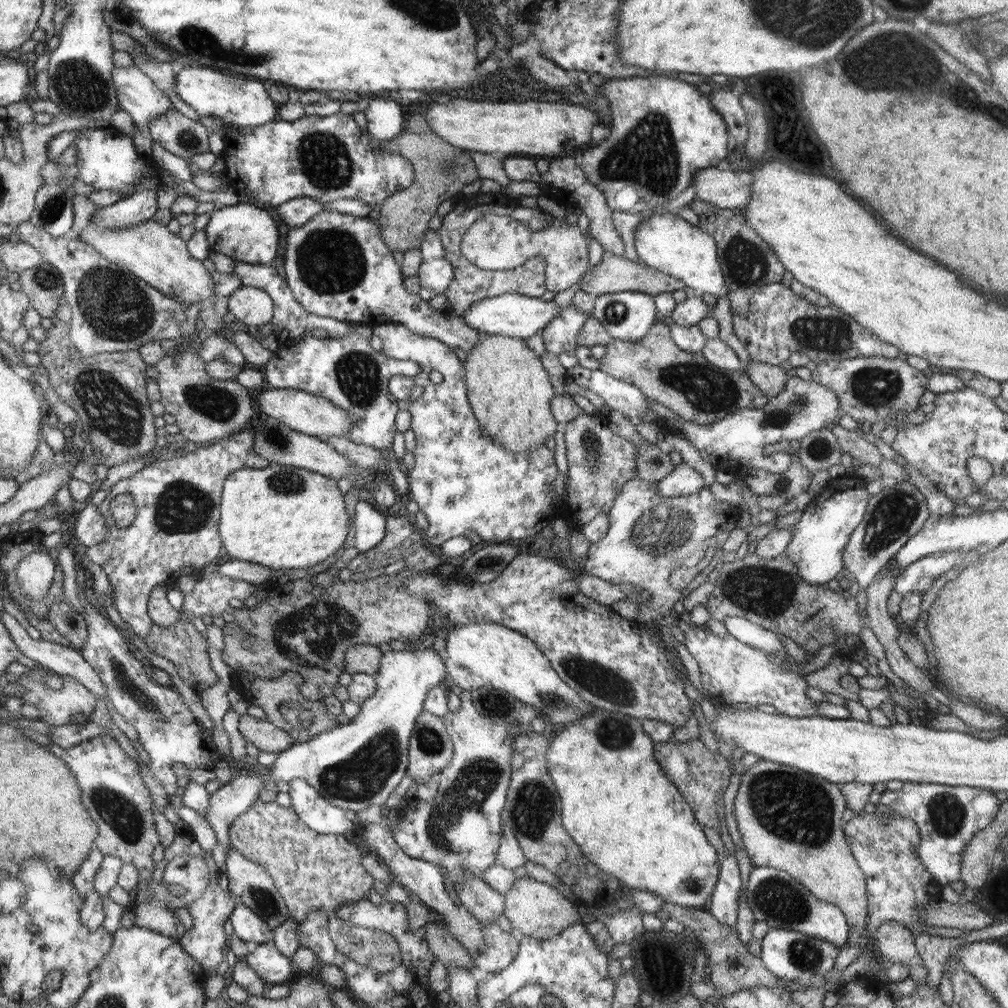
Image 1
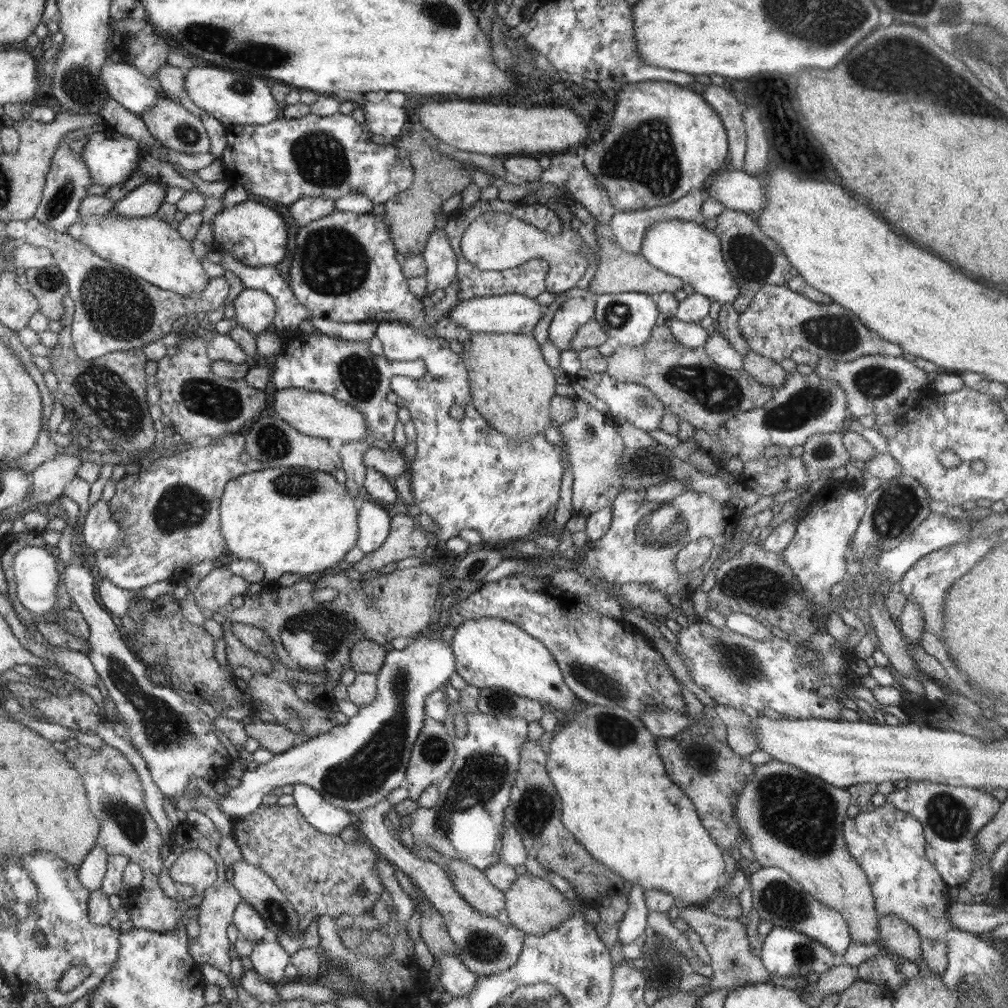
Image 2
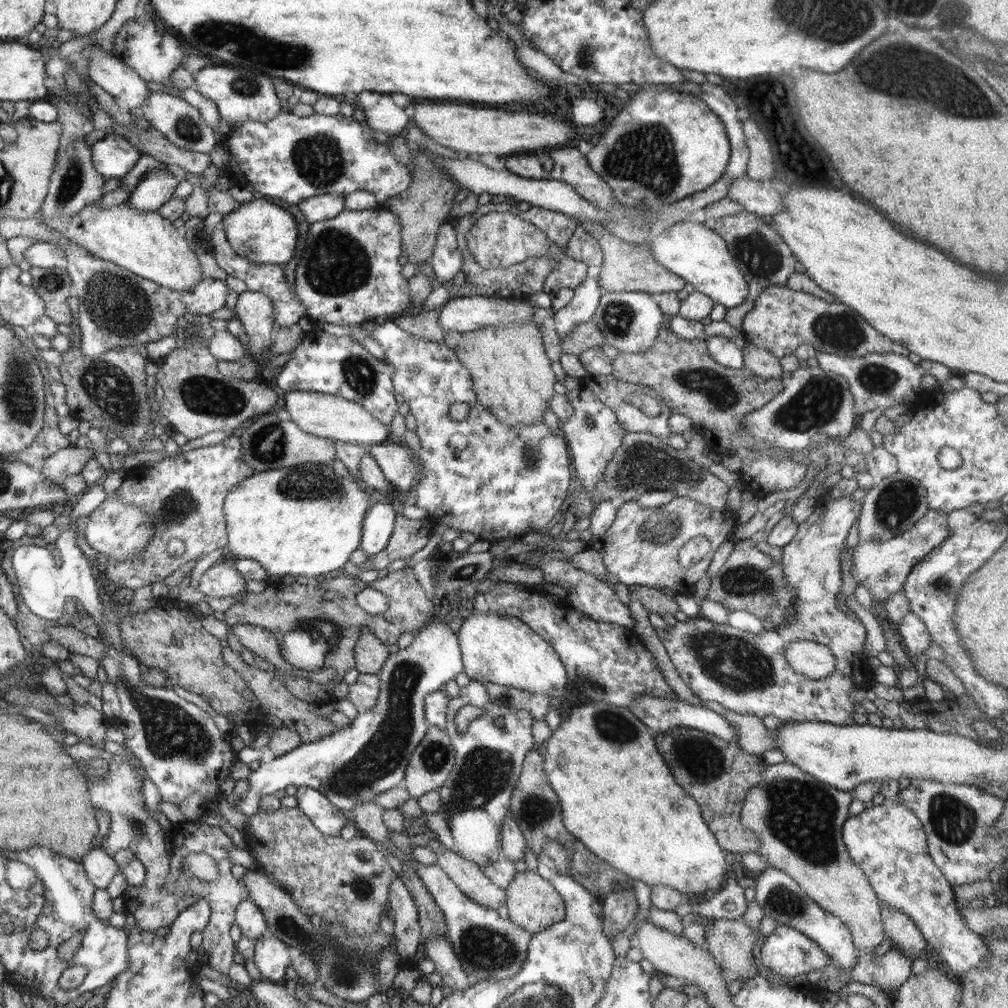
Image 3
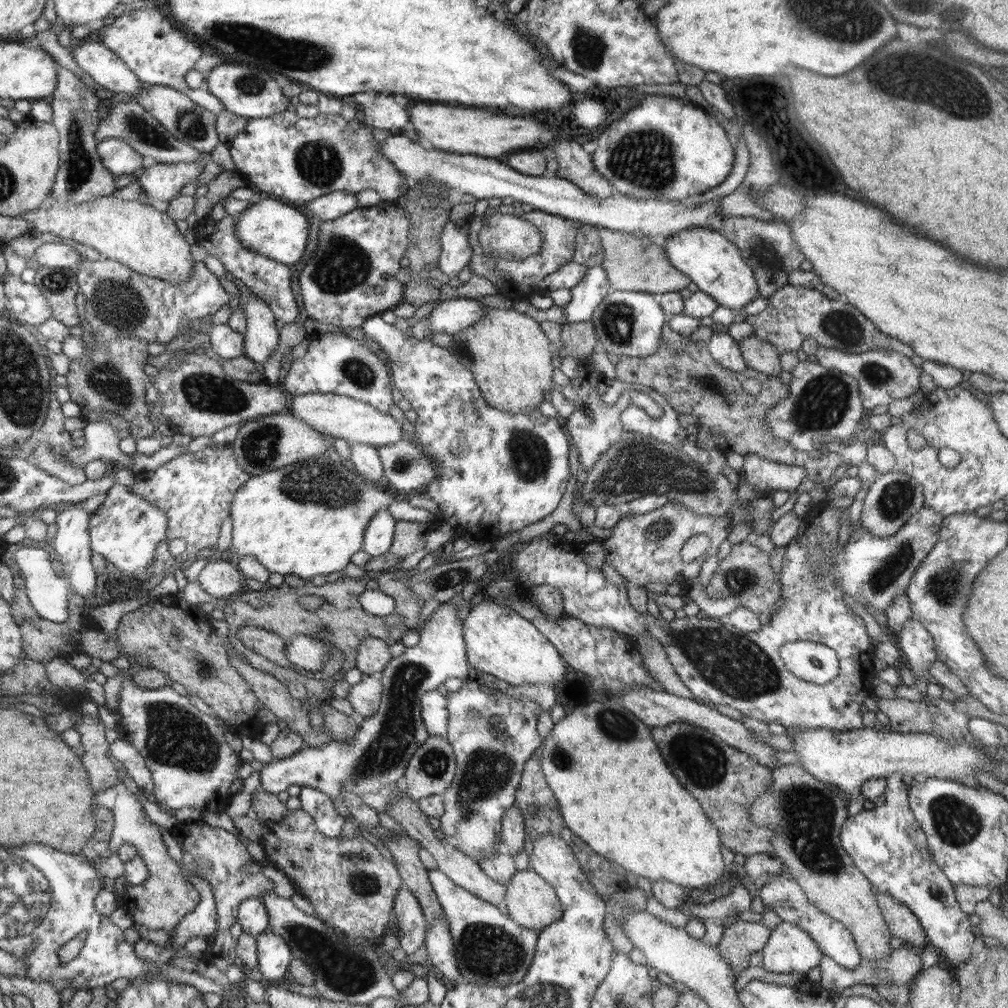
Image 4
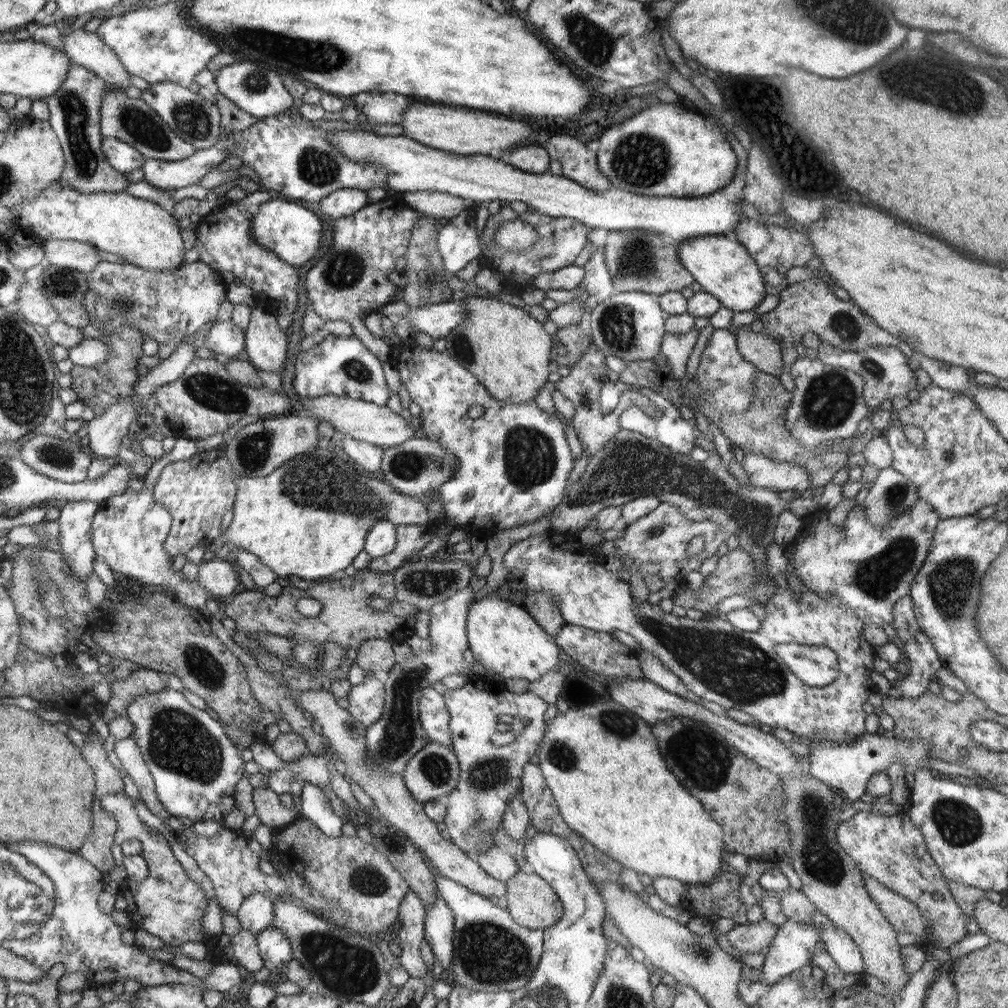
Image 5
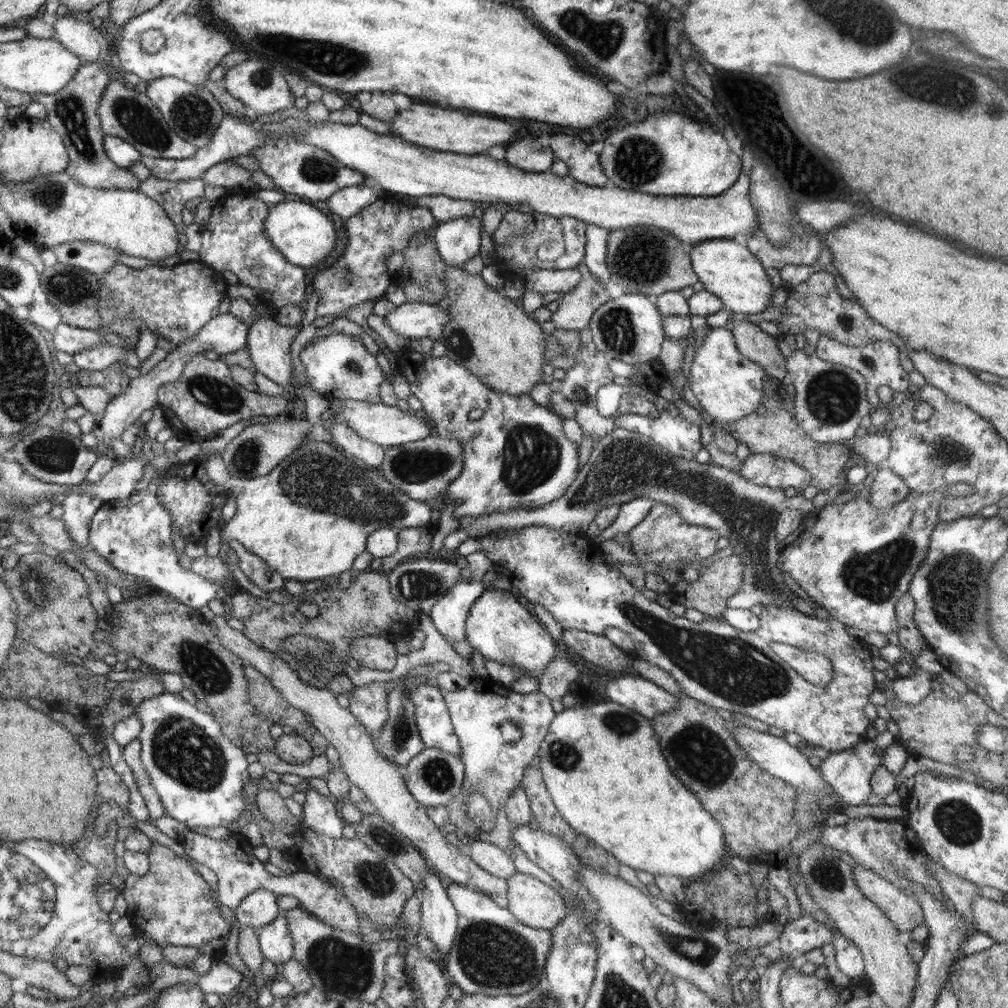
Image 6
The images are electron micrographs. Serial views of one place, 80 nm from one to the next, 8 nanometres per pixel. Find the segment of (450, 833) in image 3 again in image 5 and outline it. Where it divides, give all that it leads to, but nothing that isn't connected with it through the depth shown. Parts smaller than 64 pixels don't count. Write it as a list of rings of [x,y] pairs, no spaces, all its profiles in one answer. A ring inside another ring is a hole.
[[[471,680],[459,690],[442,689],[442,694],[450,716],[451,749],[459,760],[458,782],[456,789],[445,800],[447,813],[443,822],[450,840],[471,856],[495,845],[492,835],[501,826],[508,803],[519,794],[523,766],[534,759],[535,752],[542,744],[547,730],[544,716],[548,703],[532,693],[510,693],[503,685],[498,690],[480,690]]]

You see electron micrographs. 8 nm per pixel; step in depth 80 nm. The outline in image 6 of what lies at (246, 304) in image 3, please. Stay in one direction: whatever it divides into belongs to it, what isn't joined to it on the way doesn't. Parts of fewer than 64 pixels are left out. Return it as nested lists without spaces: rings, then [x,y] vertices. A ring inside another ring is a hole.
[[[258,316],[258,322],[249,325],[248,345],[250,355],[258,373],[268,375],[282,388],[286,398],[288,392],[294,395],[292,380],[291,348],[294,336],[301,330],[300,325],[290,328],[281,326],[277,319]]]

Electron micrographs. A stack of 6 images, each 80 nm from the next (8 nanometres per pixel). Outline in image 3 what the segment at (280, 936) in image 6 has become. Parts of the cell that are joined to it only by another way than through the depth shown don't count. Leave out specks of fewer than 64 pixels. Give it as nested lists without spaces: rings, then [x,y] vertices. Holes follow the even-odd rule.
[[[264,936],[255,942],[253,961],[260,970],[261,979],[264,981],[278,982],[287,974],[286,968],[291,966],[288,946],[284,941]]]

